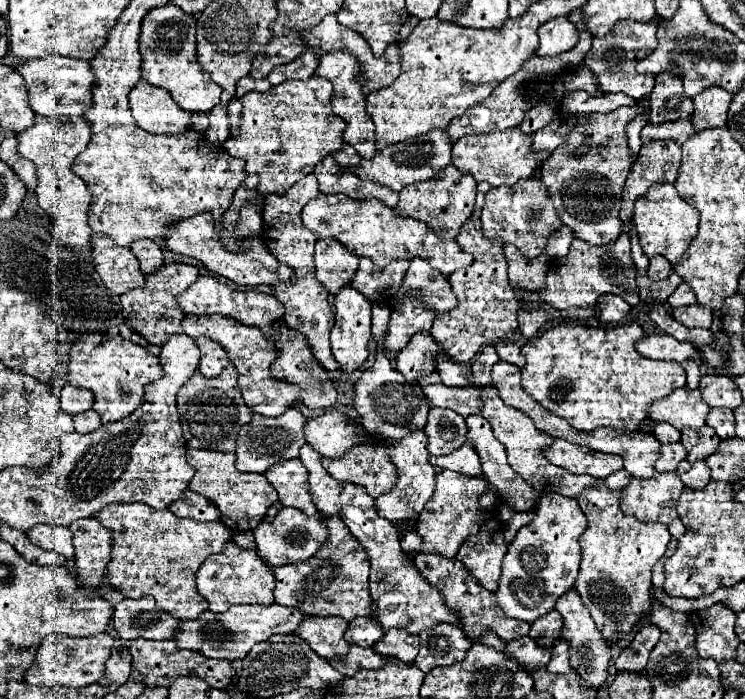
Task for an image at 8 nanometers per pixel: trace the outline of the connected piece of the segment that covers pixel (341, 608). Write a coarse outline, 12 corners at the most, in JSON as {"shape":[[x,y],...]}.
{"shape":[[339,518],[325,546],[271,568],[275,602],[369,616],[369,556]]}

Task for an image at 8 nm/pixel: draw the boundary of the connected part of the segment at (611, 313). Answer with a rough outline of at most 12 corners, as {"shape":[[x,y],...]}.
{"shape":[[615,294],[597,304],[601,322],[619,322],[629,314],[627,302]]}

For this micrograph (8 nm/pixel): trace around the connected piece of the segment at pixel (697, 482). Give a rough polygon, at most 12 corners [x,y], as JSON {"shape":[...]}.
{"shape":[[681,460],[677,474],[687,488],[699,490],[711,480],[705,460]]}

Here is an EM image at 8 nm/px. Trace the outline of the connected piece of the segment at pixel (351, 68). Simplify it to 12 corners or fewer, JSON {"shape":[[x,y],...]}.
{"shape":[[339,50],[321,56],[315,76],[333,84],[333,114],[343,140],[373,158],[359,62]]}

